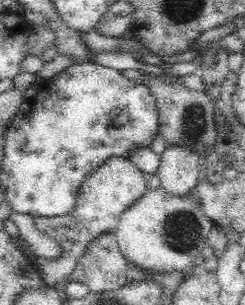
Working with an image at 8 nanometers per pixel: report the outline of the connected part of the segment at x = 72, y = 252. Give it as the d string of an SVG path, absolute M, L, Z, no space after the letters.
M110 156L104 164L94 168L94 171L90 172L86 180L80 184L72 212L62 216L35 217L34 222L38 230L52 237L62 247L62 256L58 256L56 260L52 258L52 260L33 261L44 285L53 287L57 282L68 278L80 256L86 252L88 244L102 232L114 233L120 214L132 202L136 202L146 192L146 188L144 173L128 157Z

